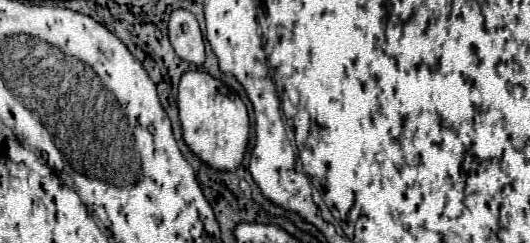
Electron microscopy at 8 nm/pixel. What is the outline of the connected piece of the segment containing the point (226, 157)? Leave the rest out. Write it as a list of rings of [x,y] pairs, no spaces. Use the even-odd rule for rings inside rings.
[[[187,70],[179,82],[177,108],[185,144],[215,170],[237,170],[249,142],[249,114],[243,100],[205,70]]]

